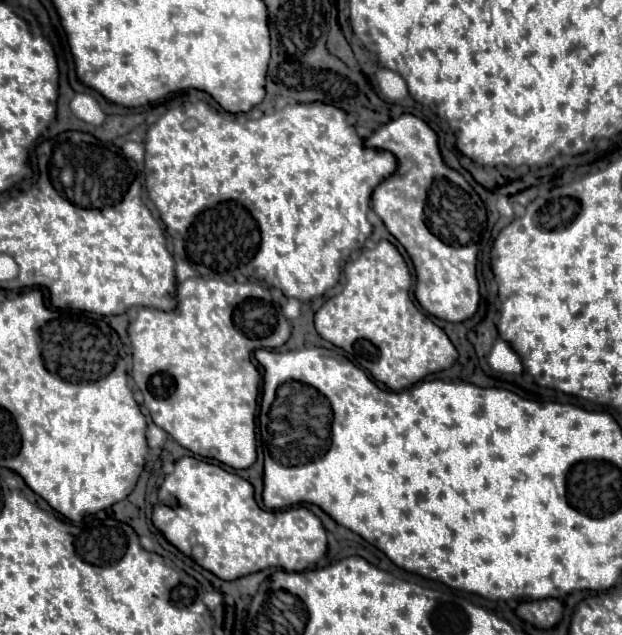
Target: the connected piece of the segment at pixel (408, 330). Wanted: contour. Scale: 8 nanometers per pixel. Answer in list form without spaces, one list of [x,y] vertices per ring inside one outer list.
[[[382,240],[378,242],[376,248],[360,252],[360,258],[346,262],[344,276],[346,276],[344,290],[322,304],[322,308],[316,312],[314,324],[318,334],[328,342],[332,342],[334,346],[342,348],[356,366],[362,366],[362,370],[368,370],[378,382],[386,384],[390,390],[404,390],[424,380],[428,374],[450,368],[456,362],[458,352],[450,342],[450,338],[446,336],[446,332],[438,328],[410,300],[412,276],[406,266],[406,260],[402,258],[402,254],[394,244],[390,244],[388,240]]]

